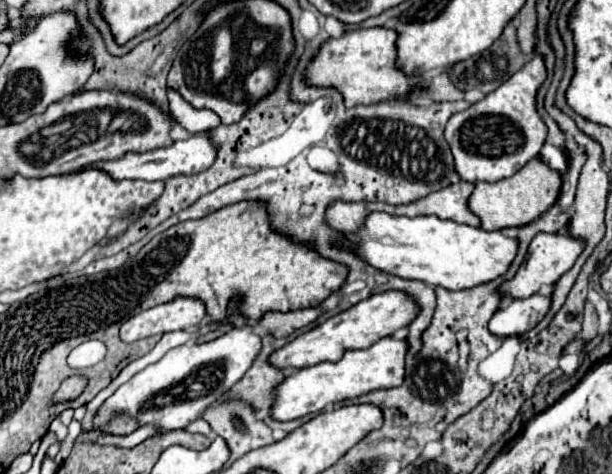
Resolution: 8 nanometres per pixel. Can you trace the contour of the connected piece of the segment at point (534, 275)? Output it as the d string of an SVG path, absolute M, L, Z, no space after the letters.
M539 233L531 241L527 259L519 267L517 275L511 281L501 285L501 293L515 297L515 299L523 299L523 297L537 293L543 285L555 285L557 279L573 267L573 263L577 261L577 257L581 255L583 249L585 249L585 239L575 239L569 233Z

